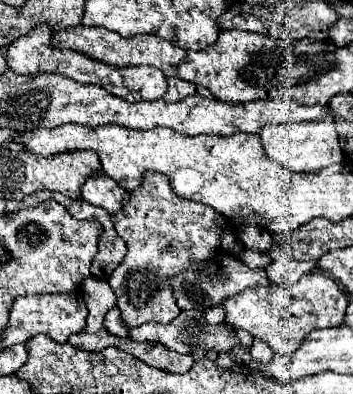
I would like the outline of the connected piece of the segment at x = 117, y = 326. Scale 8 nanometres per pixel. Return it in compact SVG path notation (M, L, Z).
M112 308L106 312L104 316L104 328L114 334L114 336L120 336L120 338L128 338L128 326L124 326L122 318L120 318L120 310L118 308Z

